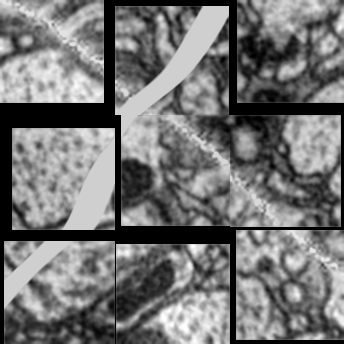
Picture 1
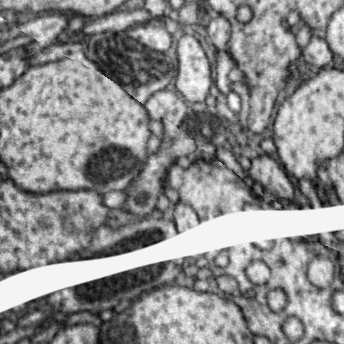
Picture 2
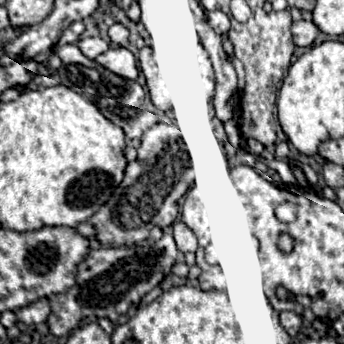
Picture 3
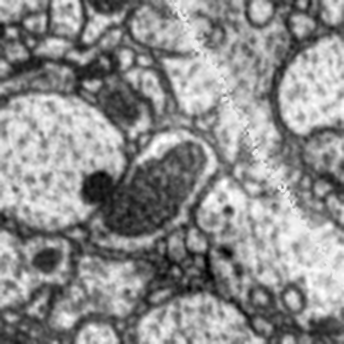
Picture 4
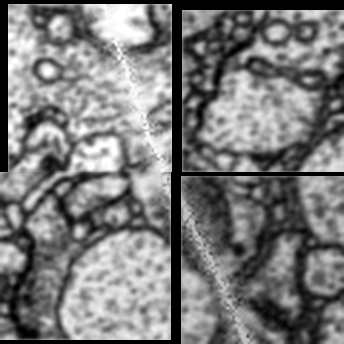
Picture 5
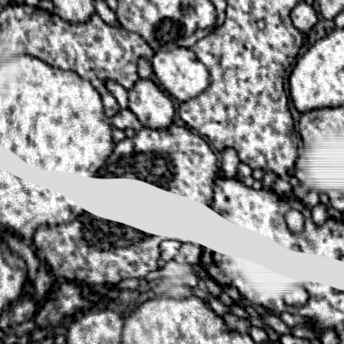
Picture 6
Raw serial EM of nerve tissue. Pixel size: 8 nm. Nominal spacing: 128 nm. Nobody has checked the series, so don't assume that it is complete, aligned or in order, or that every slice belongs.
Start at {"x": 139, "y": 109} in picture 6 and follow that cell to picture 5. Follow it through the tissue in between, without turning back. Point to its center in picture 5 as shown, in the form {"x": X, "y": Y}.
{"x": 100, "y": 190}

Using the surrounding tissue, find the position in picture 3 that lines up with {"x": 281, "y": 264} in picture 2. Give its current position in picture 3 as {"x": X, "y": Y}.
{"x": 308, "y": 231}

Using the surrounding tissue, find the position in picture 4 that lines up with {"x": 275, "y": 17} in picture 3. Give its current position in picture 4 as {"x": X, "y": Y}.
{"x": 272, "y": 17}

